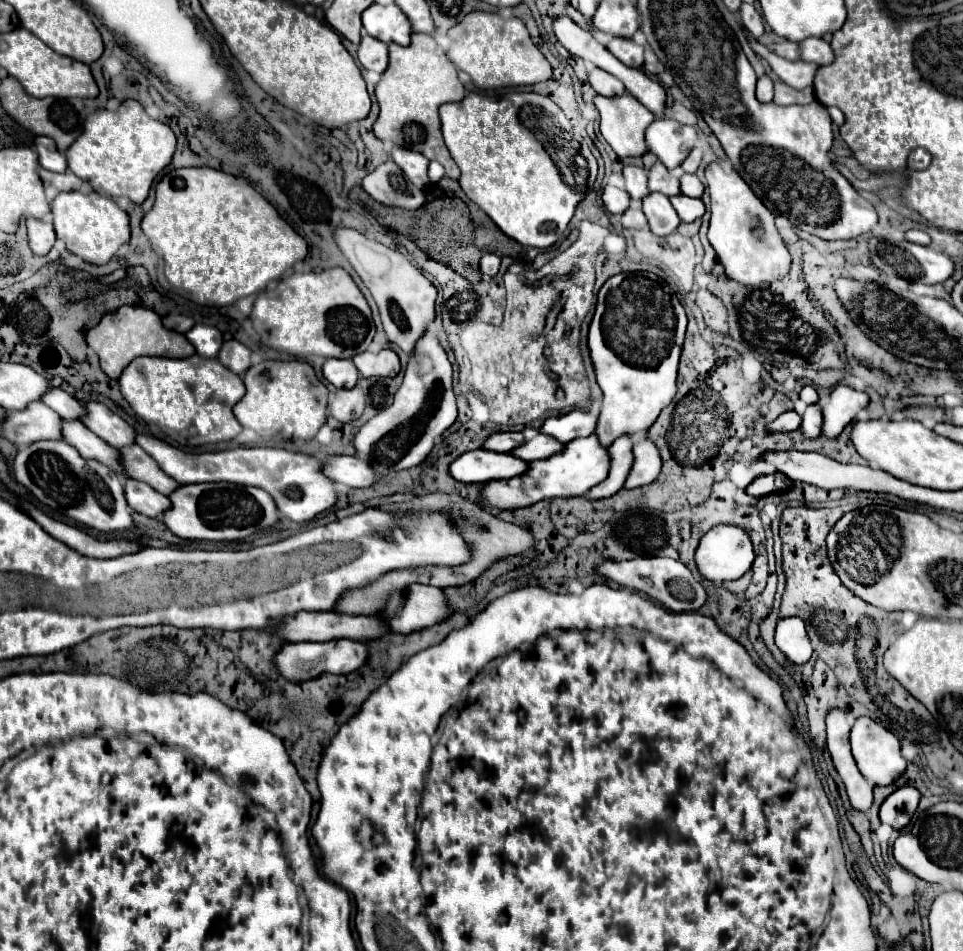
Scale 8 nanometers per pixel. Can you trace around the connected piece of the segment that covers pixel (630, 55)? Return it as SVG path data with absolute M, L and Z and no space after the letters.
M613 38L605 48L625 66L629 68L639 68L643 64L643 46L635 44L633 40L627 38Z

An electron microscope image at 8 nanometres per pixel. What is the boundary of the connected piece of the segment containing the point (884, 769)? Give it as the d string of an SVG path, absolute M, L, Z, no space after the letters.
M857 718L851 730L851 750L853 758L859 766L859 772L871 786L887 786L893 784L905 772L905 758L901 756L901 744L895 734L885 730L881 724L873 722L871 718Z

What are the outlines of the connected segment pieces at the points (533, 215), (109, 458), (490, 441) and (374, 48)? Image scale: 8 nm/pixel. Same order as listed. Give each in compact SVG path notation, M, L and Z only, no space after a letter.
M469 92L461 102L443 104L439 116L445 144L461 170L459 184L467 198L475 202L503 234L519 244L535 248L555 244L567 228L575 206L583 200L585 190L589 190L597 178L597 160L563 110L551 98L533 92L511 92L499 100Z
M63 420L61 422L61 432L63 432L63 440L67 444L71 444L73 448L77 448L81 452L81 456L85 458L95 458L99 462L103 462L105 466L109 466L111 470L119 470L117 464L117 450L113 446L109 446L107 442L103 442L101 438L97 438L91 430L87 430L81 422L69 422Z
M497 432L485 440L483 448L485 450L497 450L497 452L511 452L519 444L523 444L521 432Z
M363 34L361 38L361 44L359 44L359 62L367 68L367 70L373 70L373 72L379 72L383 74L385 68L387 68L387 44L377 40L377 38L371 38L367 34Z

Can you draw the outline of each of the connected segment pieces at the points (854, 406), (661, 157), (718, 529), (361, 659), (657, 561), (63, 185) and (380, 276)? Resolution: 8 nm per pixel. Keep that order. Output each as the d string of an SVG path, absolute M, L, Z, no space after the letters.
M835 386L827 402L821 406L821 412L823 412L821 436L837 438L843 432L843 428L857 418L859 410L863 410L867 402L869 402L869 396L865 392L859 392L847 386Z
M659 118L649 124L645 132L645 140L647 140L649 152L655 154L657 160L667 170L673 170L691 152L697 140L697 130L693 126L685 126L675 120Z
M733 524L713 526L713 530L709 530L701 536L697 552L695 552L695 562L697 562L699 572L703 574L703 578L707 578L715 584L741 578L751 568L753 560L755 560L755 552L753 552L749 532L741 530L741 526L733 526Z
M339 638L337 642L289 642L273 656L277 672L289 682L305 682L317 674L349 674L361 668L367 660L367 646L363 642Z
M655 556L655 558L635 558L635 560L625 560L625 562L603 562L599 566L599 574L619 582L625 588L645 592L651 600L663 604L665 608L673 612L695 612L707 600L705 588L693 578L691 570L685 564L671 558Z
M39 170L39 174L41 174L41 180L43 180L43 184L51 184L53 188L57 188L57 190L65 190L65 192L69 192L69 190L77 190L79 186L81 186L81 180L75 176L75 174L71 174L69 170L67 172L63 172L63 174L57 174L57 172L49 172L49 170Z
M343 226L335 228L333 238L341 254L345 254L345 258L359 274L363 284L369 288L373 300L377 302L389 342L397 344L403 352L411 354L417 338L425 332L427 324L435 316L435 298L437 298L435 286L411 264L407 256L367 238L365 234L353 228L343 228Z

